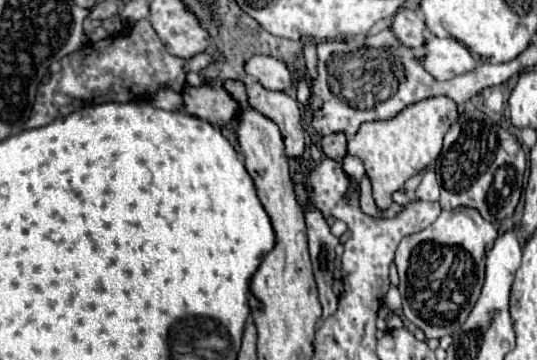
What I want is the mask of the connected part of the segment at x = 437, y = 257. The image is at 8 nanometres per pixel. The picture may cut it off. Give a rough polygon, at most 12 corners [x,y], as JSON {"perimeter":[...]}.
{"perimeter":[[442,210],[396,250],[404,316],[460,330],[498,232]]}

